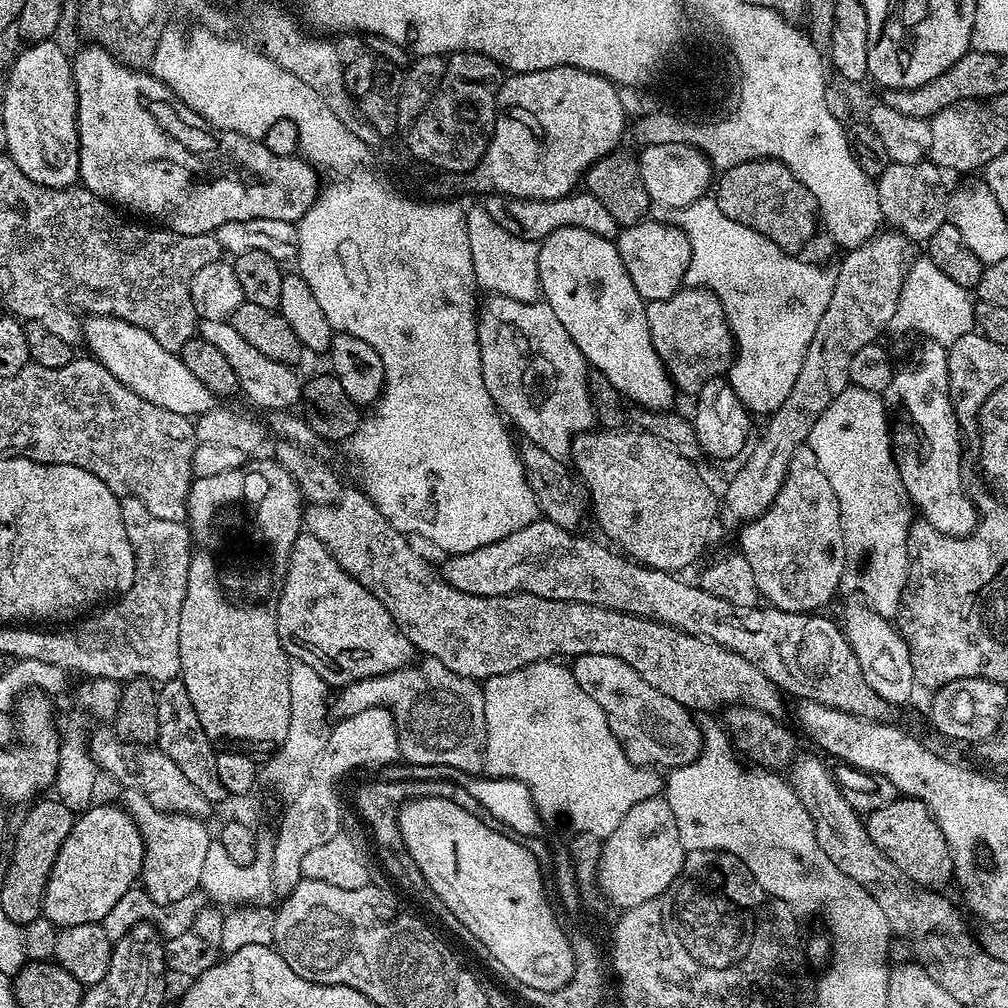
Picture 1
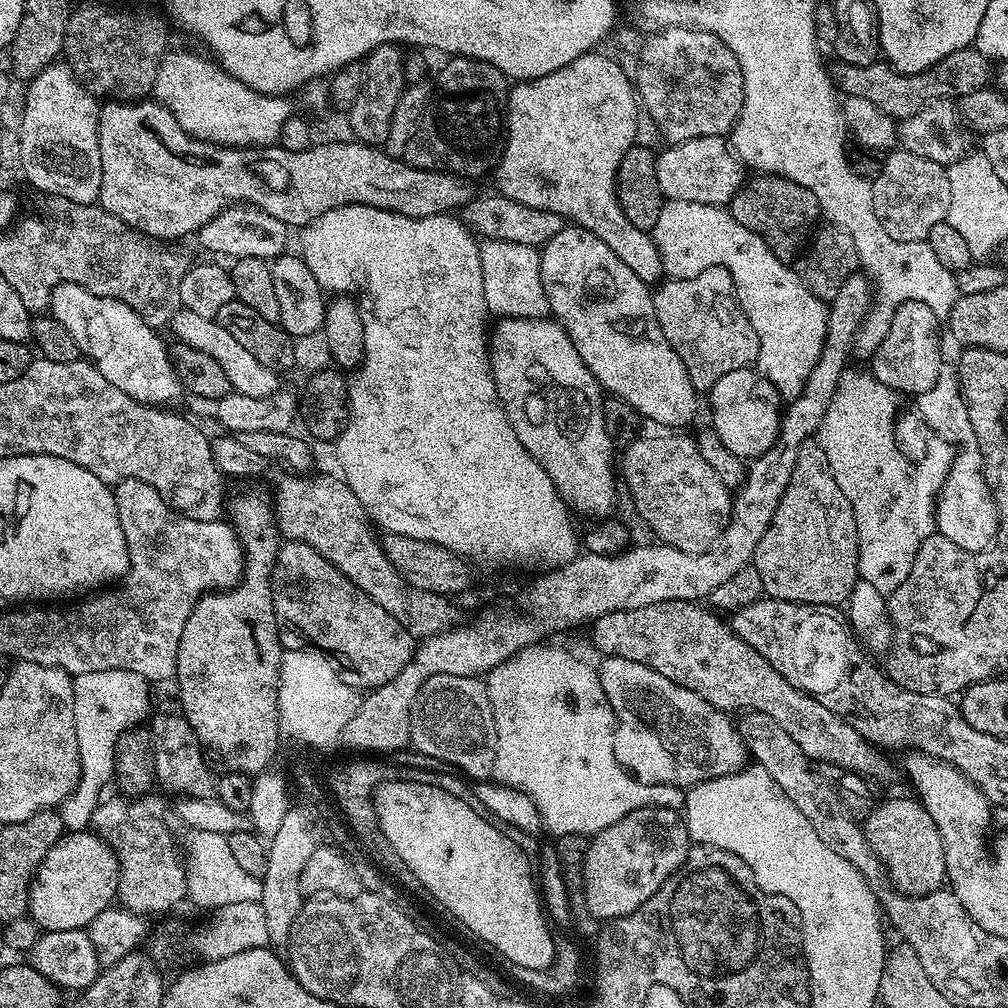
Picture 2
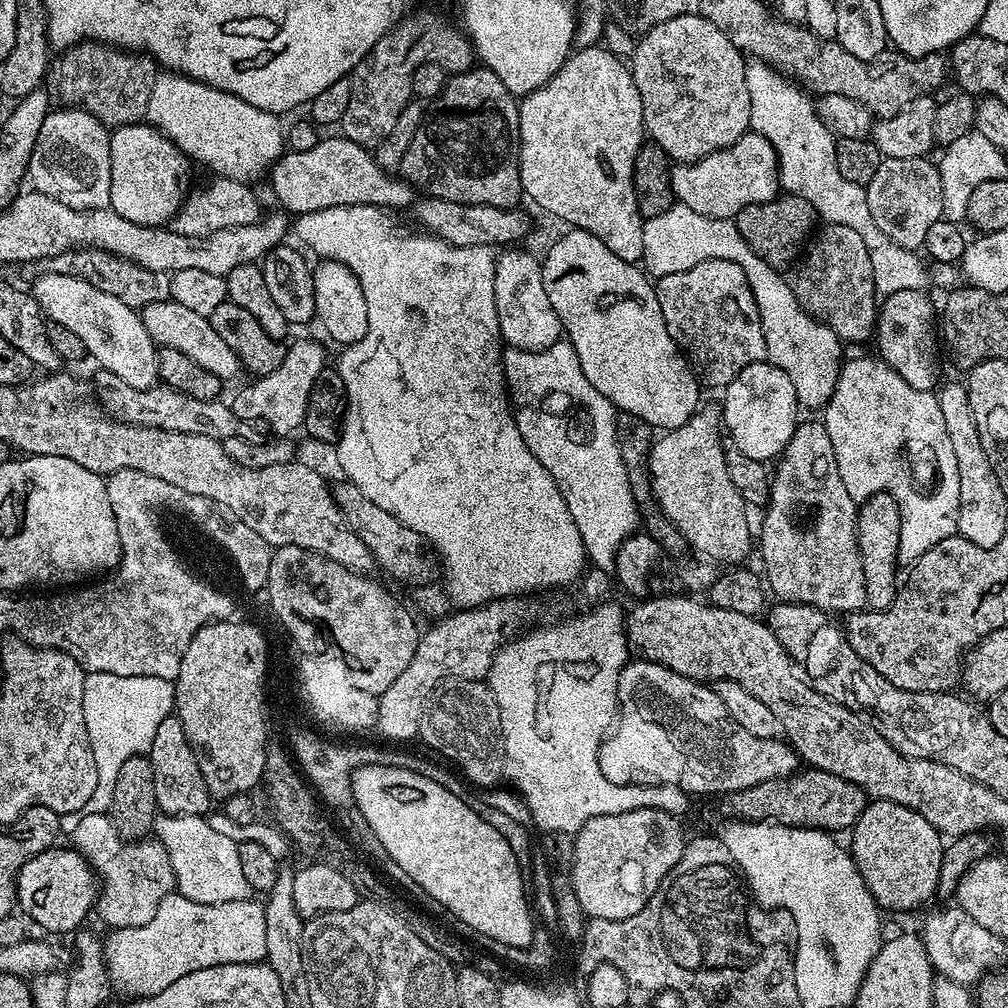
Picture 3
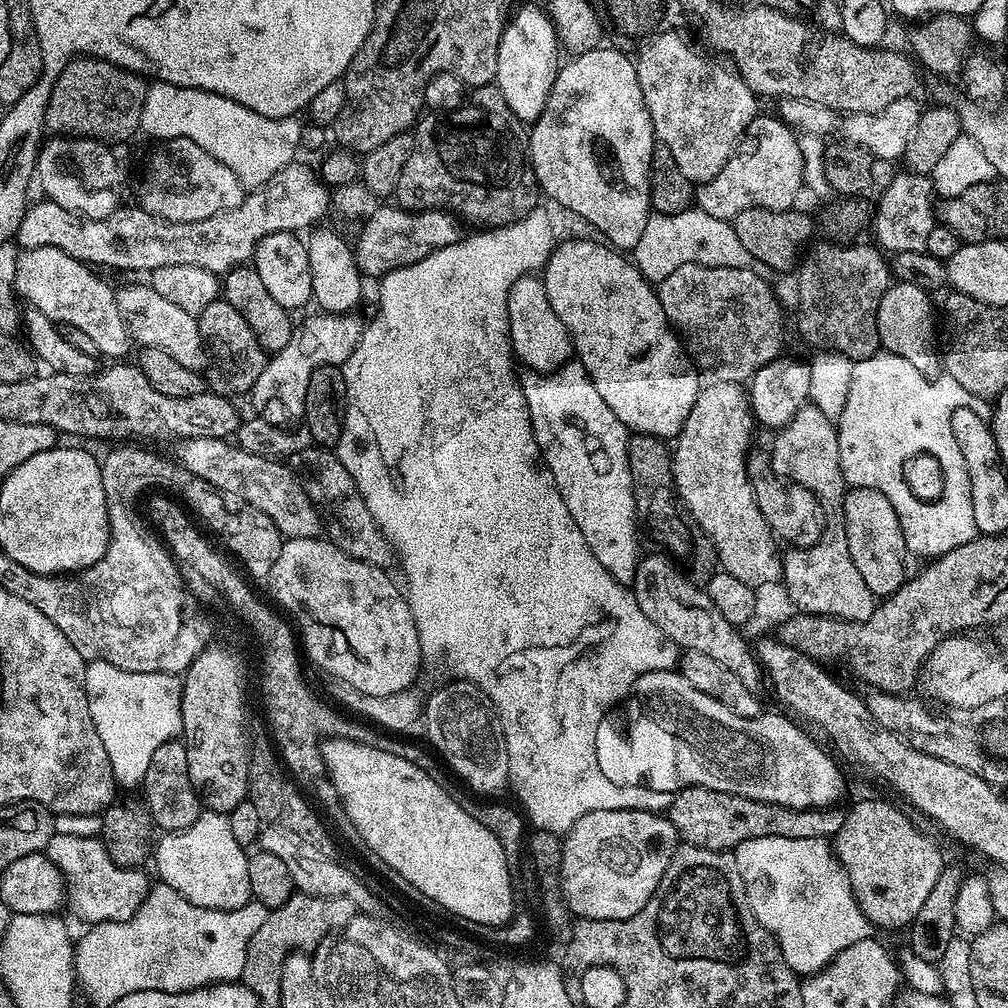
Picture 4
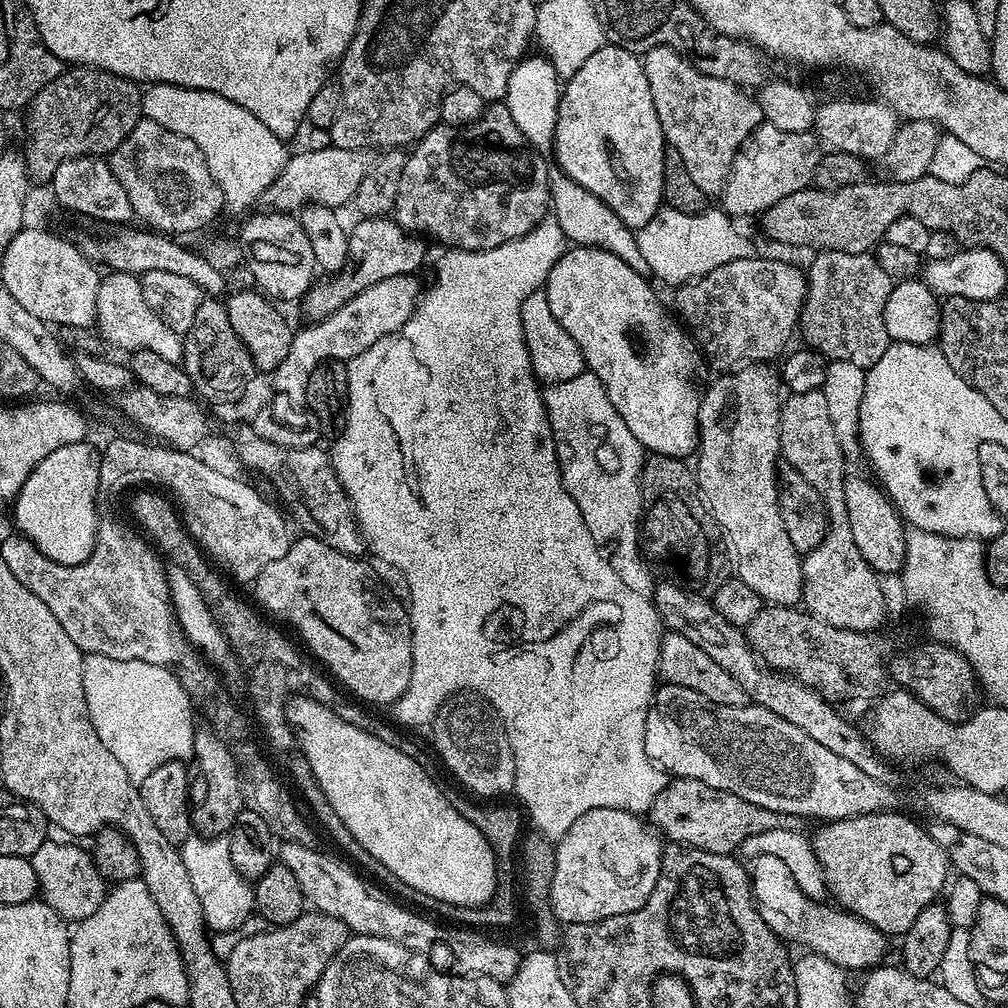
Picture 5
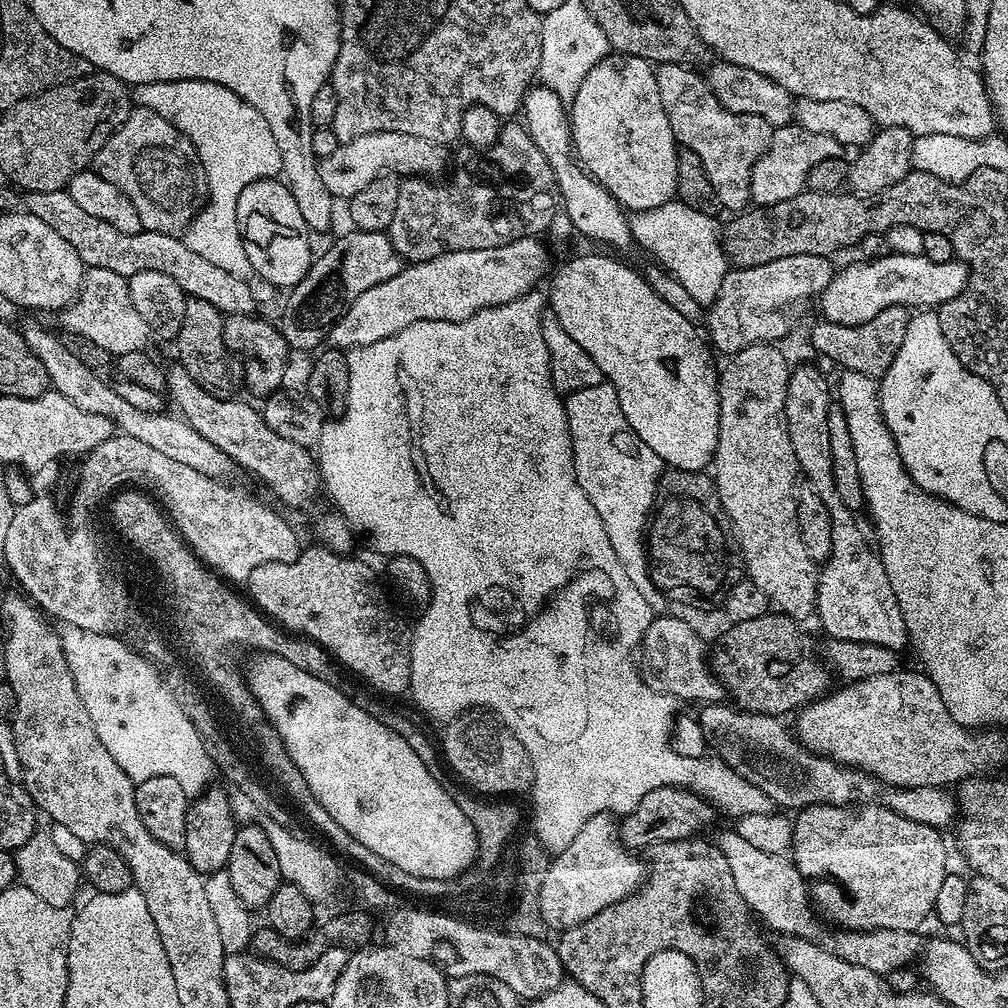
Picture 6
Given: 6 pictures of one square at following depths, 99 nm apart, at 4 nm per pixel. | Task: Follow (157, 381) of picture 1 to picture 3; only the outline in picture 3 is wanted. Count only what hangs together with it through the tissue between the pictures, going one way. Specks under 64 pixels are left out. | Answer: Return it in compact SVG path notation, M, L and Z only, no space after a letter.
M51 270L45 272L45 276L38 277L36 285L30 288L45 317L74 330L74 334L82 338L88 356L96 359L103 371L113 372L122 382L135 388L153 387L158 380L158 345L140 321L139 311L126 306L122 298L114 298L114 294L98 290L98 286L90 286L90 282L82 278Z

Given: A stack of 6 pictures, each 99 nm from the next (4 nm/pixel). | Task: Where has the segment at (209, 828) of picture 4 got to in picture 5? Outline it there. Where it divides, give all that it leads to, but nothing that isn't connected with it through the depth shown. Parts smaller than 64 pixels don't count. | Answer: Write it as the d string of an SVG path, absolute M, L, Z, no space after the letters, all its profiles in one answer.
M194 834L181 844L180 849L183 865L186 866L194 892L202 905L204 923L209 931L213 933L239 931L239 927L249 916L251 918L255 911L254 890L249 881L235 869L227 839Z

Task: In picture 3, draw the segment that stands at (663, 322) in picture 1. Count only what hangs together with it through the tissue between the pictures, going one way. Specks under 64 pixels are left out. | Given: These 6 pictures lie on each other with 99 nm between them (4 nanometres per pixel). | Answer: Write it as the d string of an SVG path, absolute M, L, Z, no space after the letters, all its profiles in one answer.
M707 260L698 262L678 274L666 274L655 281L658 306L662 306L662 318L666 318L666 330L680 351L684 353L688 365L696 373L697 380L705 389L723 390L731 380L751 363L765 359L766 338L764 327L758 314L752 287L748 285L742 266L729 260Z

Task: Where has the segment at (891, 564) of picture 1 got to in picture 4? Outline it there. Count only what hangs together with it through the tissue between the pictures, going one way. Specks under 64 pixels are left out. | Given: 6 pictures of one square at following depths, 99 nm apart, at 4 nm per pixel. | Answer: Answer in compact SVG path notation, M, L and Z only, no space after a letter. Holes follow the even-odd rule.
M881 350L875 352L870 358L862 358L853 363L852 373L850 374L850 394L846 397L846 406L842 410L840 419L835 421L836 433L838 434L838 454L840 455L844 483L851 487L873 487L875 490L880 490L886 494L891 505L894 506L895 513L898 514L898 520L905 534L906 546L913 557L915 555L928 556L924 558L941 556L958 546L962 546L966 542L975 540L978 535L976 523L974 522L974 502L970 496L970 478L966 470L966 458L962 458L962 450L958 448L958 438L954 438L952 415L954 414L954 410L958 410L959 408L972 408L978 415L987 417L990 408L987 403L985 405L983 403L985 401L981 397L973 396L971 392L967 392L962 386L958 386L958 382L954 382L951 376L947 374L940 374L935 378L924 376L913 363L906 362L906 359L899 357L898 354ZM916 448L928 448L928 452L936 452L936 456L940 456L940 460L944 460L944 472L948 472L948 492L944 492L944 500L940 500L940 504L916 504L916 500L912 500L912 496L908 496L908 488L904 488L904 480L900 480L900 456L904 456L904 452L916 452Z

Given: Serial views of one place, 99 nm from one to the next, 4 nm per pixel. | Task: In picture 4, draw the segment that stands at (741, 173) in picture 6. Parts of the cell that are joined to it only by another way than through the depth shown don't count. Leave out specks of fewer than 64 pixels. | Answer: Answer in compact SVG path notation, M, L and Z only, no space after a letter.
M665 30L649 39L648 44L640 53L635 53L634 63L636 73L638 74L638 86L642 86L642 98L646 98L646 110L650 110L650 122L652 129L656 132L656 139L659 143L666 146L666 150L670 150L670 154L674 154L674 162L678 162L678 167L682 169L682 174L686 174L686 178L693 186L699 186L712 180L718 174L718 170L722 170L722 166L726 166L728 159L732 157L732 151L736 149L736 142L743 136L746 126L750 126L750 122L758 115L758 97L755 92L750 90L750 86L740 77L727 63L719 64L715 55L709 54L707 51L699 52L694 45L688 44L688 40L684 37L685 33L680 30Z

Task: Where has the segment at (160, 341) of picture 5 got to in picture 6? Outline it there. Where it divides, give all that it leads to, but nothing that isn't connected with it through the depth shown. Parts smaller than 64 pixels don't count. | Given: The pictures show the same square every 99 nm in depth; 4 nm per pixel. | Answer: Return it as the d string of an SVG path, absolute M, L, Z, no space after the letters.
M88 268L84 273L84 286L79 296L73 304L60 309L58 319L64 332L90 338L90 342L104 347L114 358L131 352L142 352L149 347L150 333L146 322L142 322L138 310L134 310L134 302L130 302L128 277L114 274L114 270Z

